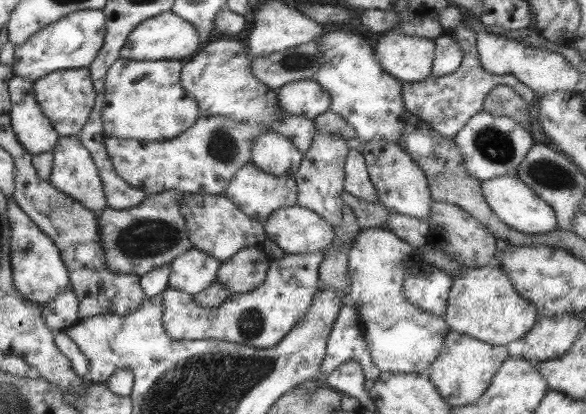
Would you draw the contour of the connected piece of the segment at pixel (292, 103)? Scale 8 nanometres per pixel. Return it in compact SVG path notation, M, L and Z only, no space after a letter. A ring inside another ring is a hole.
M300 80L280 87L277 91L279 105L293 115L303 116L314 120L320 113L330 109L331 96L319 83L314 80Z

